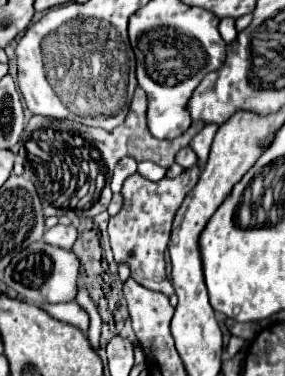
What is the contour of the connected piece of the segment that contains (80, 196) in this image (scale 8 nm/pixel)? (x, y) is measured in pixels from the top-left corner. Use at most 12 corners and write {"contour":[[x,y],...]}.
{"contour":[[138,87],[112,133],[34,115],[24,175],[46,217],[108,209],[122,157],[164,169],[204,123],[158,141]]}

